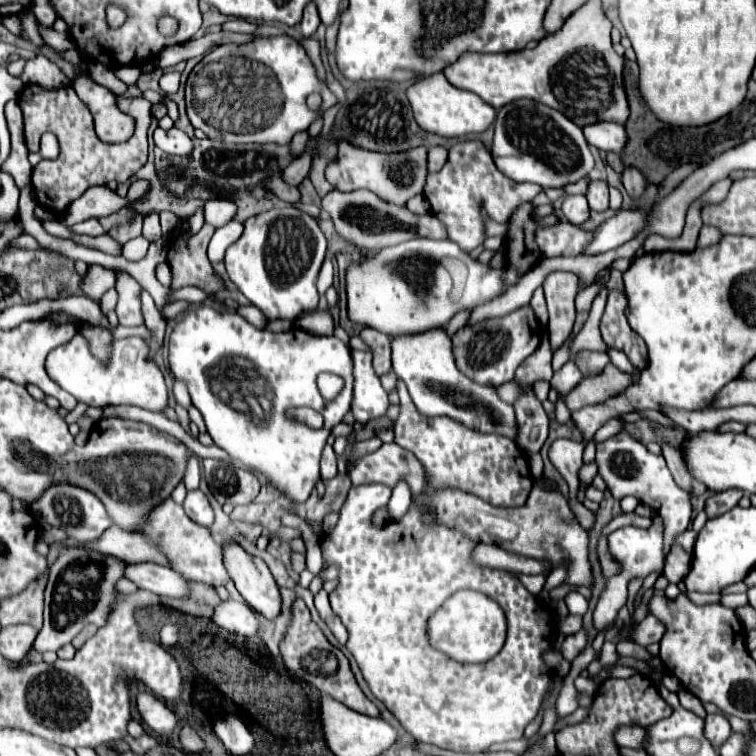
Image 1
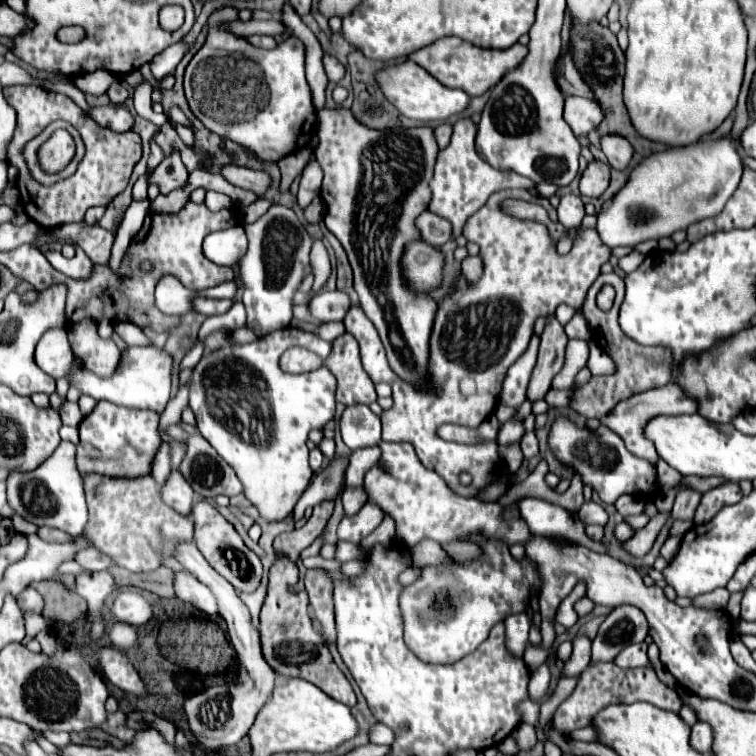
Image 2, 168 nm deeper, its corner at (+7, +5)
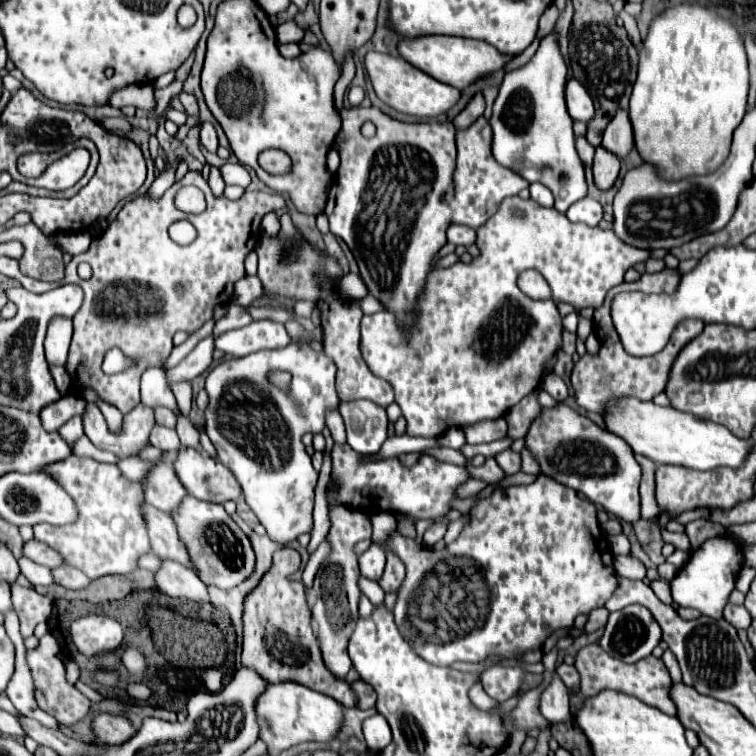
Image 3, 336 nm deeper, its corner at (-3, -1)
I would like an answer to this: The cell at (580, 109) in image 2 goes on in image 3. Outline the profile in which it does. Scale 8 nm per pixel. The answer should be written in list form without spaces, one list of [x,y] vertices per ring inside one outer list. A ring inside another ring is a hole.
[[[569,77],[567,83],[565,83],[565,99],[567,99],[565,103],[569,107],[569,115],[573,119],[579,119],[579,121],[587,123],[591,119],[591,115],[595,113],[591,97],[587,95],[585,87],[573,77]]]

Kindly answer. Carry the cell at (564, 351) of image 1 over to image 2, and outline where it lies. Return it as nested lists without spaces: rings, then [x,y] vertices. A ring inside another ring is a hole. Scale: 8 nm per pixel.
[[[579,313],[565,325],[565,333],[569,339],[589,339],[591,337],[589,327],[585,325],[585,319]]]

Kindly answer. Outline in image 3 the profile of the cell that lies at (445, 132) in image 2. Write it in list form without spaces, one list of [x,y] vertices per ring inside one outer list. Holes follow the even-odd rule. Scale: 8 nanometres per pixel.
[[[475,93],[475,97],[467,103],[467,107],[455,117],[455,127],[469,127],[477,117],[483,115],[483,109],[485,109],[485,99],[483,99],[483,93]]]

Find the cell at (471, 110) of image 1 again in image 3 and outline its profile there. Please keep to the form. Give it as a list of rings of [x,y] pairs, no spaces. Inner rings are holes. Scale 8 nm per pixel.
[[[369,51],[365,55],[365,71],[367,71],[367,75],[373,83],[377,97],[383,103],[387,103],[389,107],[393,107],[401,113],[407,113],[407,115],[437,117],[437,115],[445,113],[447,109],[451,109],[461,95],[459,89],[439,83],[437,79],[433,79],[431,75],[425,75],[423,71],[419,71],[417,67],[413,67],[411,63],[407,63],[401,57],[391,57],[391,55],[385,55],[385,53]]]

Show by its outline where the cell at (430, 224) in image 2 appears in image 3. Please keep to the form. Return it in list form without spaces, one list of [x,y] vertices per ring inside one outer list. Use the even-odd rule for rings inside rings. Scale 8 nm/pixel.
[[[451,225],[447,231],[447,239],[453,245],[473,245],[477,239],[477,233],[471,227],[463,227],[463,225]]]

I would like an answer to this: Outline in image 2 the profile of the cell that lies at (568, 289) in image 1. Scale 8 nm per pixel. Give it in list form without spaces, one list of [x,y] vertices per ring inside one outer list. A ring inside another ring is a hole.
[[[549,315],[547,325],[541,335],[539,359],[537,359],[537,365],[533,369],[533,377],[529,383],[527,397],[531,401],[545,397],[545,393],[551,389],[551,379],[559,373],[563,365],[565,345],[567,345],[567,335],[563,331],[563,325],[557,321],[555,315]]]

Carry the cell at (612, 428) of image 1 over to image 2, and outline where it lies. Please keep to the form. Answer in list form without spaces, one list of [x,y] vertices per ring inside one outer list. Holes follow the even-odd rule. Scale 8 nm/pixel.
[[[665,385],[661,389],[649,389],[649,391],[643,391],[643,393],[637,393],[629,399],[625,399],[625,401],[619,401],[599,421],[601,421],[601,425],[615,431],[625,441],[625,445],[631,453],[637,453],[637,455],[657,463],[657,451],[654,444],[645,439],[643,434],[647,423],[657,415],[691,415],[691,413],[697,413],[697,411],[699,411],[699,403],[695,399],[691,399],[683,389],[677,389],[677,385]]]

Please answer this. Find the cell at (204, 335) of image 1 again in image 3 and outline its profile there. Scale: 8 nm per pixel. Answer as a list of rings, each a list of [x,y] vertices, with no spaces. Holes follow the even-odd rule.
[[[289,343],[275,351],[257,351],[241,359],[223,361],[207,375],[205,389],[209,393],[209,407],[205,409],[205,431],[217,449],[219,461],[233,471],[241,485],[243,497],[259,523],[267,529],[271,541],[287,545],[299,535],[313,529],[313,497],[319,473],[311,465],[311,457],[305,453],[301,437],[307,431],[321,433],[325,427],[325,409],[337,407],[339,397],[335,393],[335,363],[325,353],[315,353],[309,345]],[[273,369],[289,371],[293,375],[291,393],[283,393],[267,381],[267,373]]]

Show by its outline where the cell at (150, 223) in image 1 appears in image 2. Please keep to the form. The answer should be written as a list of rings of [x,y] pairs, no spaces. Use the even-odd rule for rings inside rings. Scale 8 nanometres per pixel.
[[[147,175],[139,177],[137,183],[133,185],[133,199],[135,201],[145,201],[147,199]]]

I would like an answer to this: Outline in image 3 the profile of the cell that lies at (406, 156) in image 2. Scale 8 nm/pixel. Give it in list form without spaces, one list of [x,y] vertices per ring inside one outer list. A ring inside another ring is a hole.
[[[351,107],[341,111],[343,127],[337,135],[341,145],[341,167],[335,175],[325,215],[331,233],[341,237],[357,259],[361,277],[373,297],[377,297],[387,311],[395,313],[403,323],[413,321],[413,309],[419,291],[431,271],[433,255],[447,243],[445,231],[451,225],[455,209],[455,141],[451,121],[403,123],[377,107]],[[361,121],[371,121],[377,129],[373,137],[361,135]]]

